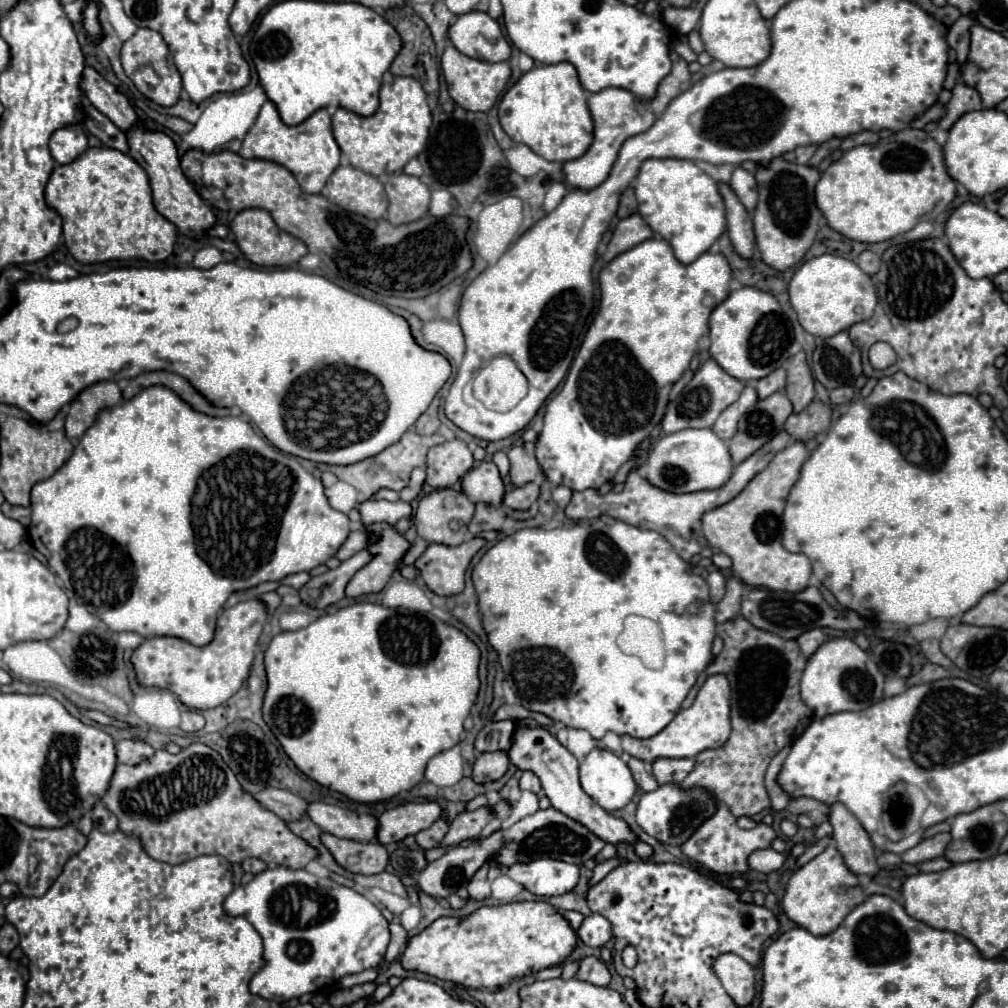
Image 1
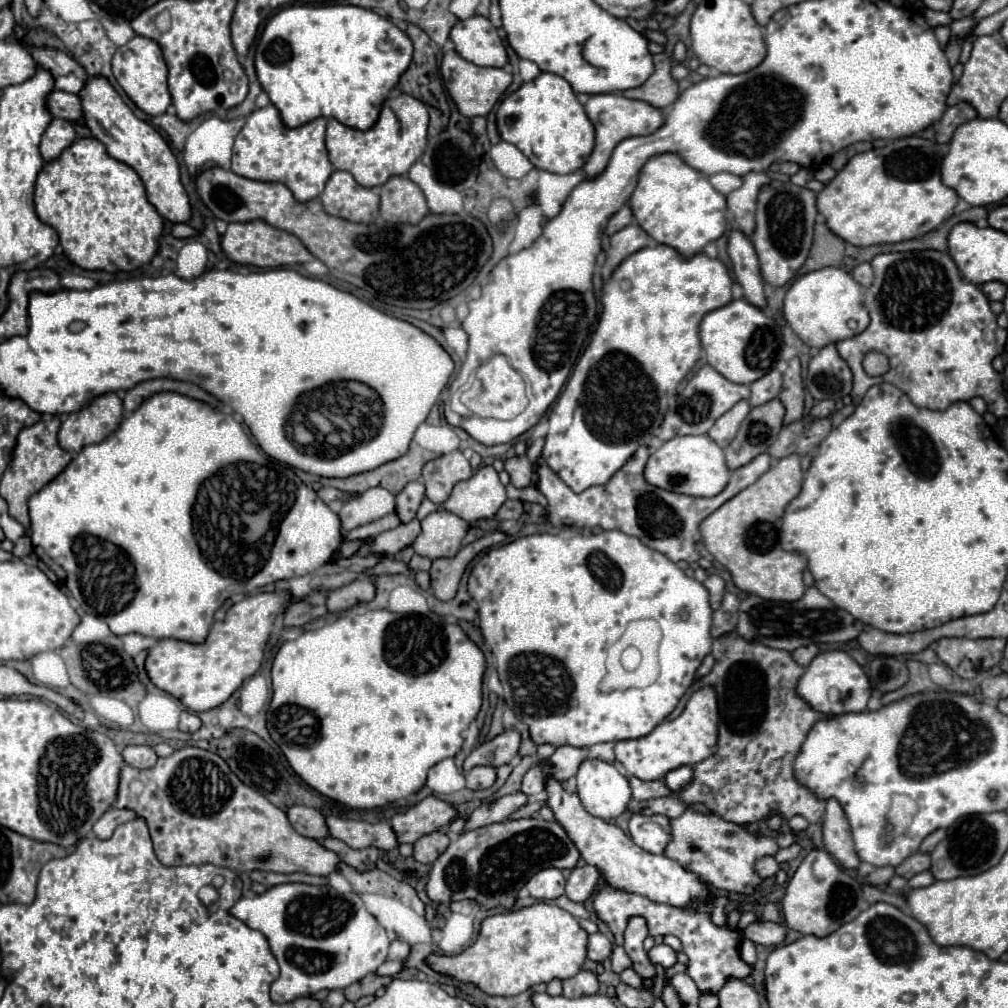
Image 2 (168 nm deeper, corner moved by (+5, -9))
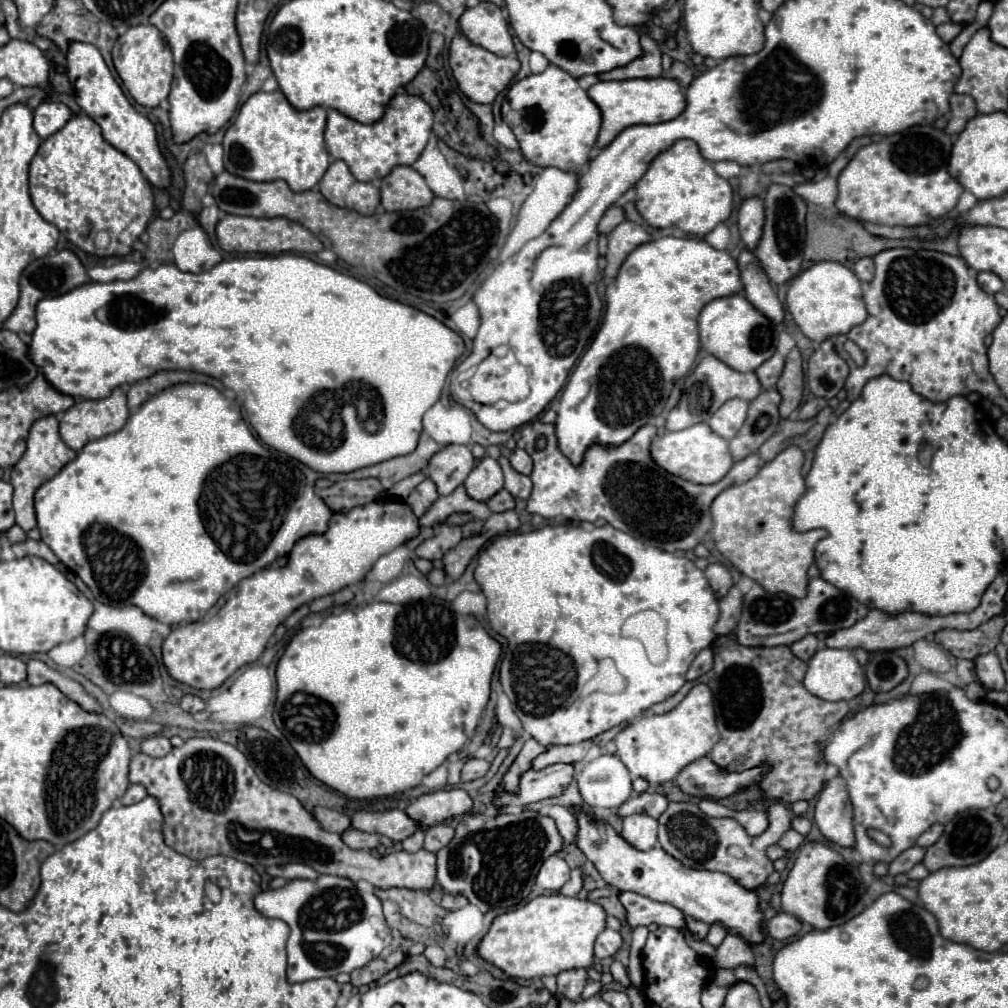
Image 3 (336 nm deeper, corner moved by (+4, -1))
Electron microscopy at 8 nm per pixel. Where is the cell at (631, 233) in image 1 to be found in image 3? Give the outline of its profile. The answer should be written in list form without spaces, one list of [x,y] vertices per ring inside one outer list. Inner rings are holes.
[[[622,221],[610,235],[608,235],[608,253],[606,253],[606,269],[604,269],[604,275],[608,279],[616,277],[618,269],[620,269],[620,263],[628,257],[628,253],[632,249],[636,249],[638,245],[650,241],[650,235],[648,231],[634,223],[634,221]]]

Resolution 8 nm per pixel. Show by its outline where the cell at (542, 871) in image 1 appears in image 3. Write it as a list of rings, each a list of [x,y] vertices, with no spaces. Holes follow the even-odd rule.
[[[552,855],[542,863],[536,877],[536,885],[548,891],[558,891],[568,879],[570,879],[570,867],[562,857]]]

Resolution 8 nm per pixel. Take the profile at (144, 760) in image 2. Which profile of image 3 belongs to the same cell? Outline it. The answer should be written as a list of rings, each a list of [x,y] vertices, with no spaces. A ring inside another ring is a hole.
[[[152,735],[152,737],[144,739],[140,745],[140,753],[146,753],[150,757],[164,757],[170,749],[172,749],[172,745],[164,735]]]

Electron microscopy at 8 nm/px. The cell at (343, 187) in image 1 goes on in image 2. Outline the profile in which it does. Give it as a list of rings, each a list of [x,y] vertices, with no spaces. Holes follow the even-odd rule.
[[[333,171],[319,199],[329,215],[353,223],[369,225],[379,215],[379,195],[373,189],[359,187],[347,171]]]

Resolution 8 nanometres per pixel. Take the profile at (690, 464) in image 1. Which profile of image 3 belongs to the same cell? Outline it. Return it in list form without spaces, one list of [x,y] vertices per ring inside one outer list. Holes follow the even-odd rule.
[[[706,423],[692,425],[684,431],[674,431],[674,433],[668,431],[662,437],[656,437],[652,441],[650,455],[652,455],[654,463],[660,465],[670,475],[676,475],[686,481],[700,483],[700,485],[718,483],[734,465],[734,459],[728,453],[728,441],[724,437],[716,435]]]

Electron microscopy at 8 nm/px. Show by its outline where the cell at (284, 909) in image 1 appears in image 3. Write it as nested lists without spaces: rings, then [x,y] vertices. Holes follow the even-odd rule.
[[[320,875],[314,881],[294,879],[280,889],[262,891],[254,897],[254,907],[264,917],[282,919],[290,927],[286,945],[288,983],[352,973],[380,957],[392,941],[380,899],[370,891],[358,889],[354,881],[334,875]]]

